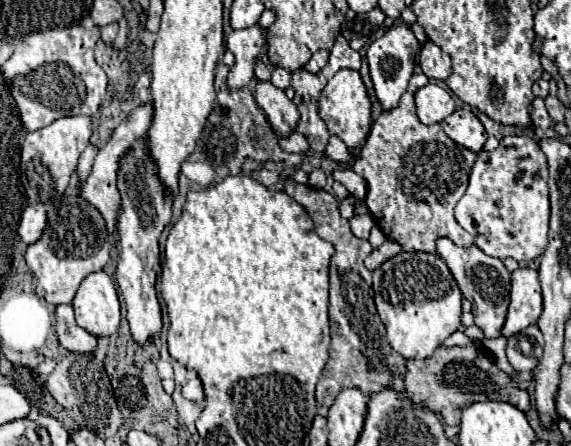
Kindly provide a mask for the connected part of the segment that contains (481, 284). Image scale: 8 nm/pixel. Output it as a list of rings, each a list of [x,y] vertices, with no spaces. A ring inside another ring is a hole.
[[[446,237],[438,239],[436,253],[438,253],[438,257],[442,257],[448,263],[462,295],[472,297],[474,323],[484,331],[484,337],[486,339],[500,337],[500,331],[502,331],[506,315],[508,315],[508,303],[510,303],[510,273],[506,271],[504,263],[500,259],[488,257],[484,251],[476,249],[476,245],[470,249],[464,249],[464,247],[454,245]]]

